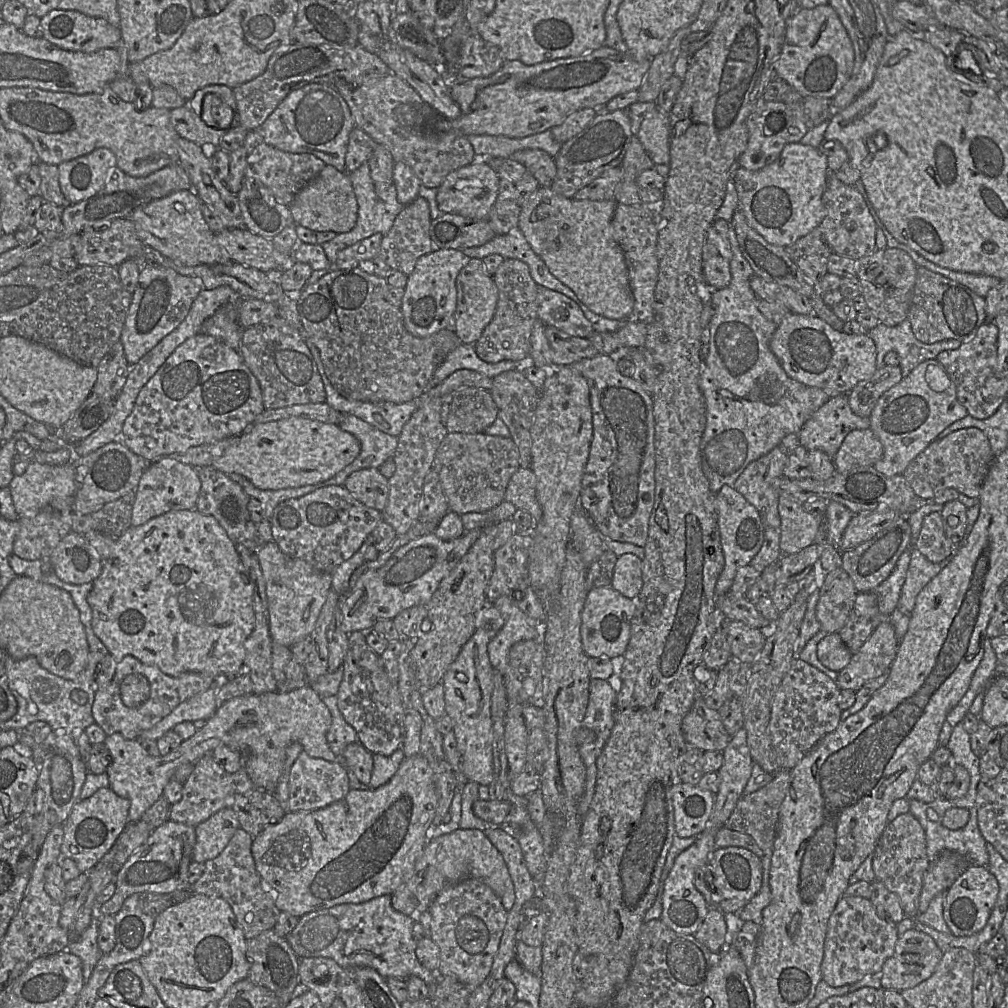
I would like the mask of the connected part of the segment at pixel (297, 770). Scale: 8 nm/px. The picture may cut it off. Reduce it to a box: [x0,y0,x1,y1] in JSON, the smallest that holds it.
[288,750,350,811]

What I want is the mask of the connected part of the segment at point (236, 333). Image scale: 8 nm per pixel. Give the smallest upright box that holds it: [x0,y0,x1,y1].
[201,298,243,351]

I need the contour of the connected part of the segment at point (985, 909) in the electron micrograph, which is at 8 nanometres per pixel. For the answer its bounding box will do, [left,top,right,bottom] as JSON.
[944,865,998,936]

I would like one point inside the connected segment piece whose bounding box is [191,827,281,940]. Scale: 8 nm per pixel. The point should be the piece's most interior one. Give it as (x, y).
(232, 875)

